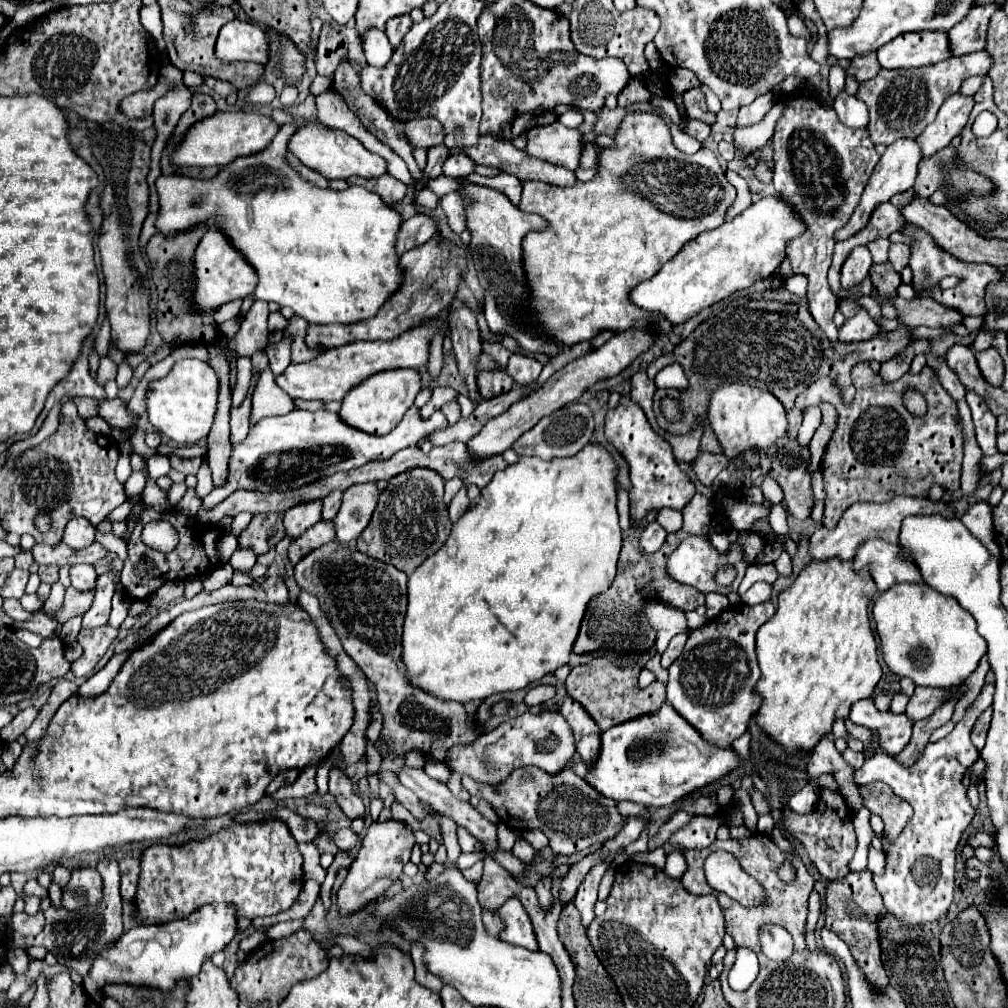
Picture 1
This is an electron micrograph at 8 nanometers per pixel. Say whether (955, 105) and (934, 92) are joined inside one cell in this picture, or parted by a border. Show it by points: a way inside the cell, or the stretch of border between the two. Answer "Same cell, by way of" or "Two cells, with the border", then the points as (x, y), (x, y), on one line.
Two cells, with the border (917, 139), (926, 129), (926, 126), (934, 122), (942, 104), (952, 94), (957, 94), (960, 91)

